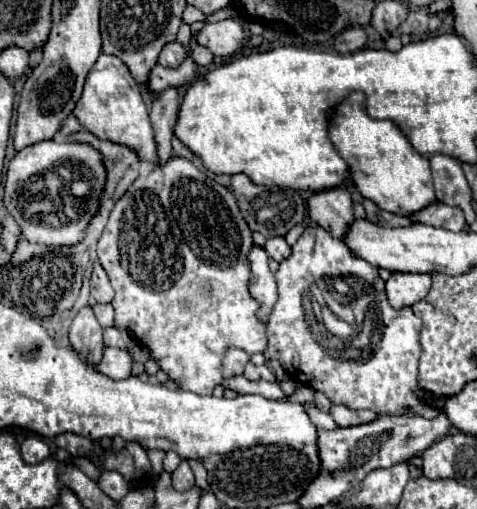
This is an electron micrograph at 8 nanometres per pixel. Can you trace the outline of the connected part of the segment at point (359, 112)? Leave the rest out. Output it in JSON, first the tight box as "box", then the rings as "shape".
{"box":[329,92,437,216],"shape":[[[353,92],[353,96],[349,96],[349,100],[345,100],[345,104],[341,104],[341,108],[337,108],[337,112],[333,114],[333,124],[331,124],[331,134],[329,134],[333,144],[337,144],[337,150],[341,152],[345,162],[353,168],[353,182],[357,190],[365,198],[373,200],[381,210],[387,210],[397,216],[411,216],[435,204],[437,196],[433,190],[429,160],[421,156],[419,152],[413,152],[413,146],[409,144],[409,140],[401,136],[401,130],[391,120],[373,120],[365,116],[365,108],[361,108],[363,102],[365,102],[365,96],[361,96],[361,92]]]}

